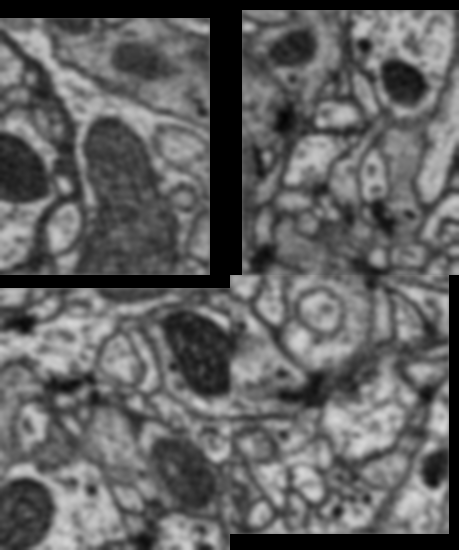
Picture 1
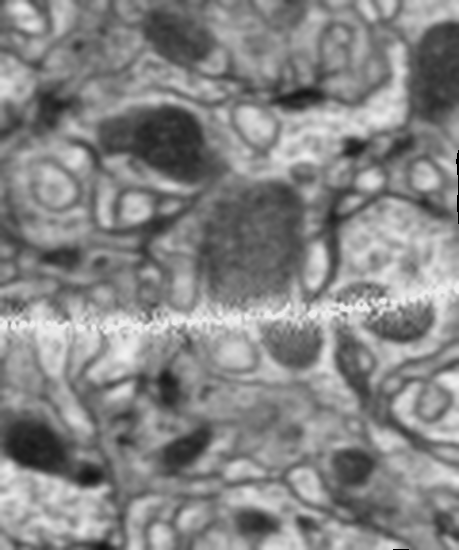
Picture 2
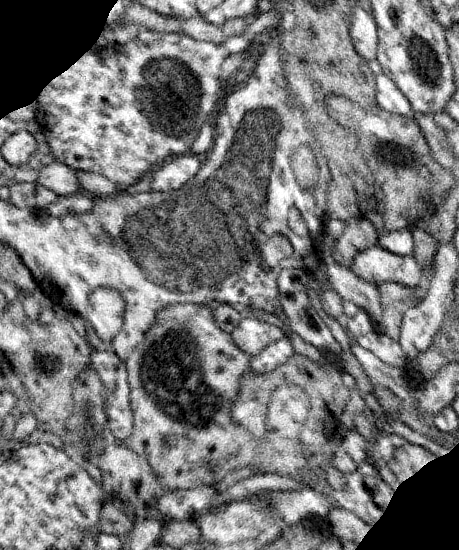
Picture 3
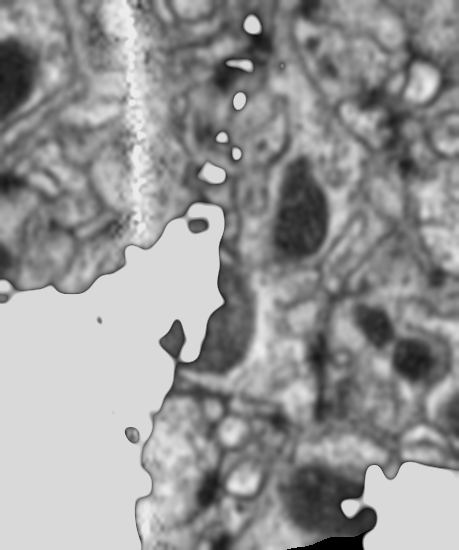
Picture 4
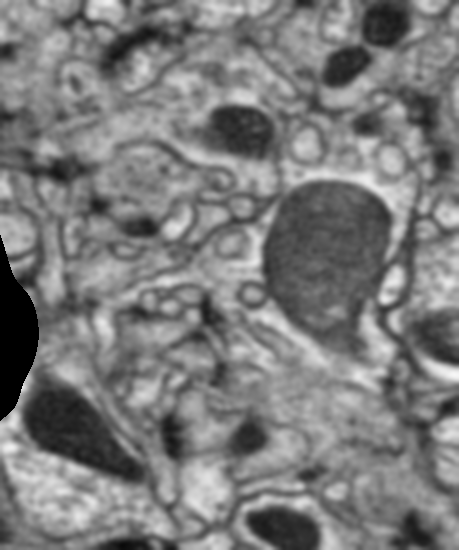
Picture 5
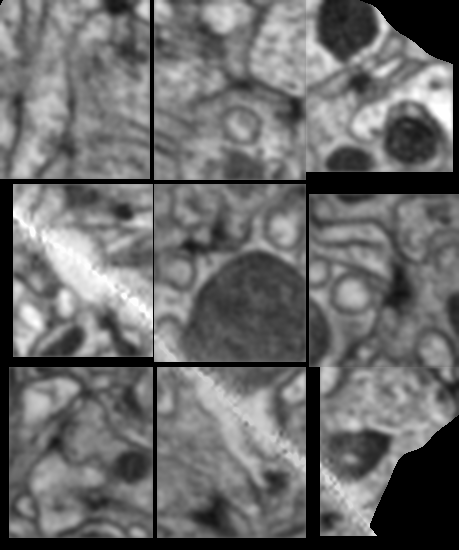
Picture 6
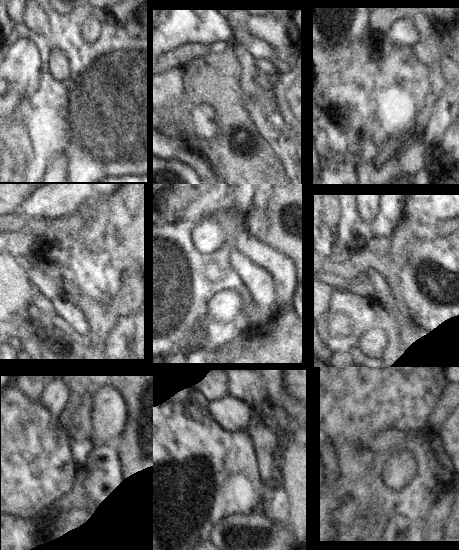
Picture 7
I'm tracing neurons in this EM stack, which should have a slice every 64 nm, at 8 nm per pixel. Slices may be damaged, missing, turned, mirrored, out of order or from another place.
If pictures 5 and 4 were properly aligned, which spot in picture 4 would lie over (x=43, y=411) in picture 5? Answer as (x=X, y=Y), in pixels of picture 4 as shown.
(x=18, y=55)

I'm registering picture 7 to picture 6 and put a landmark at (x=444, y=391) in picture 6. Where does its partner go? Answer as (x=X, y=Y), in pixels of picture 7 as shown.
(x=69, y=465)

